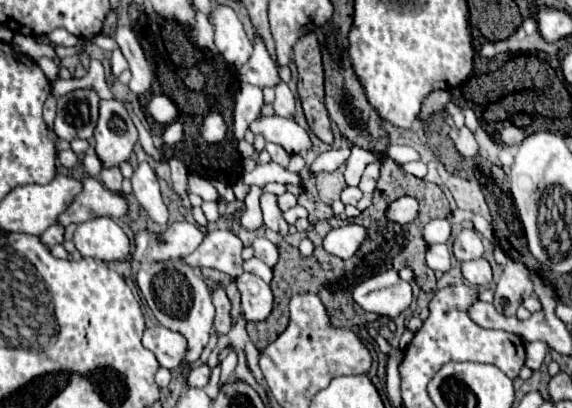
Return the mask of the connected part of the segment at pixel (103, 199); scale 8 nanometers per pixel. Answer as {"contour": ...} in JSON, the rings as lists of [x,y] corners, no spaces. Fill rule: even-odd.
{"contour":[[[84,178],[84,190],[74,198],[72,206],[60,216],[60,224],[88,222],[100,216],[122,218],[128,212],[128,202],[124,192],[112,192],[104,188],[96,178]]]}

